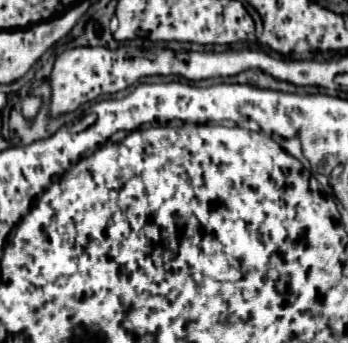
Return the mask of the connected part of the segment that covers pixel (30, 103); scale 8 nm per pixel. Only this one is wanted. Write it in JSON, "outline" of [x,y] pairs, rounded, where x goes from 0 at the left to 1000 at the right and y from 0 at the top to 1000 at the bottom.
{"outline":[[[69,283],[63,289],[63,329],[69,329],[69,341],[92,347],[103,335],[109,312],[115,312],[115,289],[109,283]]]}

